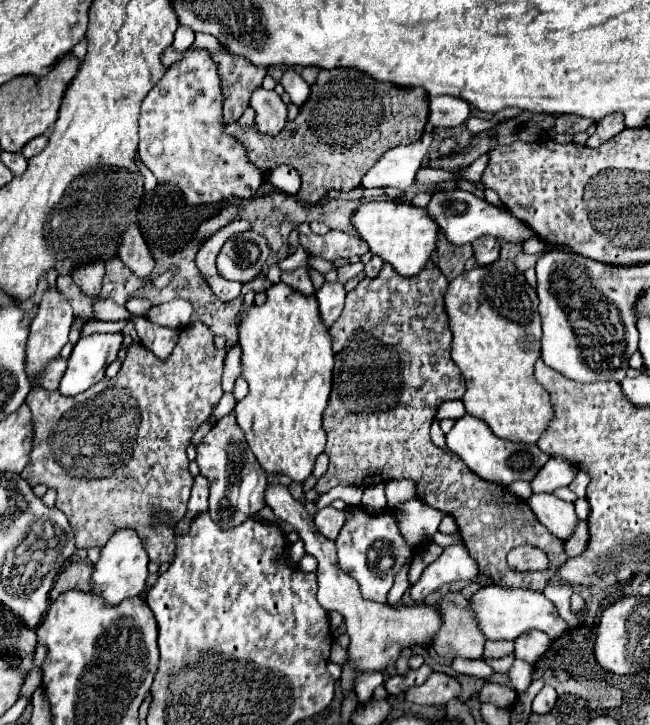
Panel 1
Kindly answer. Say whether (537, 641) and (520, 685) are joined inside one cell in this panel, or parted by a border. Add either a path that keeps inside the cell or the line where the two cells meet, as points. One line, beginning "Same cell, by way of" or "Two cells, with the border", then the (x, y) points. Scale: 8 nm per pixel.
Two cells, with the border (516, 659), (523, 660), (524, 662), (527, 662), (528, 664), (534, 666)

